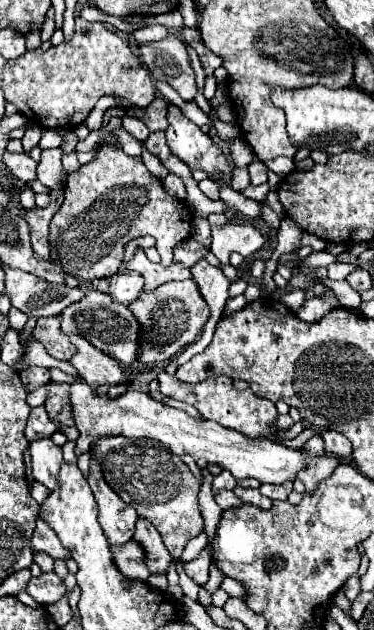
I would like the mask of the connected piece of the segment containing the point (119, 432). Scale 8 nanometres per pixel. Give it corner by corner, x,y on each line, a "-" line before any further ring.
77,378
75,384
71,384
71,402
73,402
73,416
75,416
75,426
79,430
79,438
77,438
77,448
75,452
81,454
85,450
91,450
91,444
99,438
109,438
109,436
127,436
127,438
153,438
159,440
161,444
169,446
171,452
175,456
193,456
195,460
205,458
207,464
217,464
225,470
229,470
237,480
241,478
257,478
259,482
267,482
267,484
281,484
285,480
295,480
295,474
305,468
305,460
301,458
299,452
285,448
283,444
271,442
271,440
253,440
237,430
229,430
213,420
203,420
203,418
193,418
183,410
171,408
167,404
161,404
157,400
153,400
149,396
149,392
125,392
115,400
109,400
107,394
97,394
83,378

